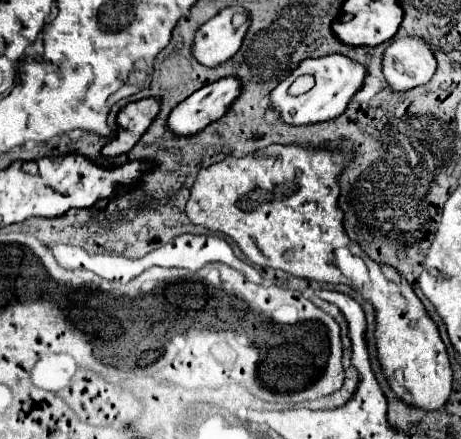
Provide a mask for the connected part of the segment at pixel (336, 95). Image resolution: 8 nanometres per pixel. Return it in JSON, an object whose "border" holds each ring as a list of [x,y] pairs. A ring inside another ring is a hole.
{"border":[[[325,55],[317,59],[305,59],[283,83],[279,83],[279,87],[271,91],[271,105],[281,111],[283,121],[289,125],[309,125],[309,123],[331,121],[347,109],[351,97],[361,89],[363,77],[365,77],[365,67],[361,63],[355,63],[353,59],[347,59],[345,55]],[[303,73],[309,73],[315,77],[315,87],[303,95],[289,95],[287,93],[289,85]]]}

